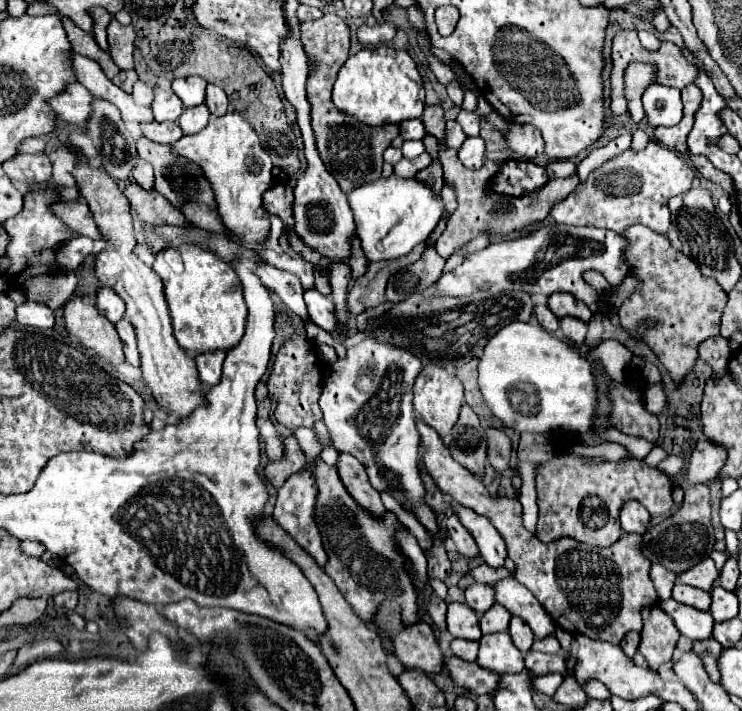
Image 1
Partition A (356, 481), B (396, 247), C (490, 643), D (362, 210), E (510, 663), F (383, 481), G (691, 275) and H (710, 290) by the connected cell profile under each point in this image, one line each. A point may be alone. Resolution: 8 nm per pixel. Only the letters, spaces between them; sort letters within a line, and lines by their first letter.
A
B D
C E
F
G H

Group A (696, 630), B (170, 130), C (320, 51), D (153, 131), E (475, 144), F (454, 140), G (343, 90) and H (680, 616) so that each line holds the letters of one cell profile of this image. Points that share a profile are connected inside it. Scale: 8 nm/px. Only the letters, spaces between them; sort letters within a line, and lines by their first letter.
A H
B D
C
E
F
G

